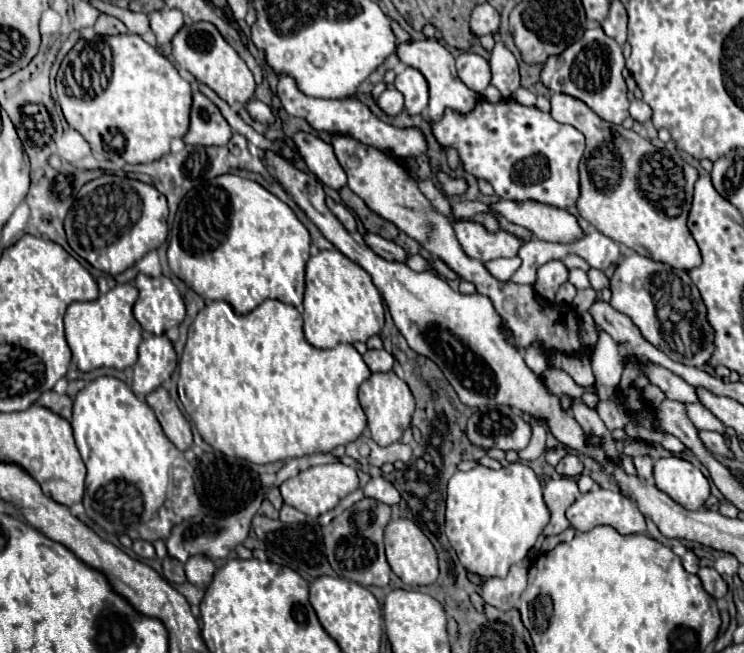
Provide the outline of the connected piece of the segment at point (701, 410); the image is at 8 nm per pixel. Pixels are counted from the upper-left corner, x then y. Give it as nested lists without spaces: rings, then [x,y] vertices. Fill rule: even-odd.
[[[690,403],[690,405],[686,405],[686,411],[698,429],[710,429],[710,431],[718,431],[718,433],[726,435],[726,427],[710,413],[708,407],[704,407],[700,403]]]

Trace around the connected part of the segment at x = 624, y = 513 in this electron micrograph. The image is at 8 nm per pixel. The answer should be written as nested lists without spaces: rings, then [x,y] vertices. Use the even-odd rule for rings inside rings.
[[[594,489],[576,499],[568,511],[568,521],[576,531],[590,531],[596,525],[612,525],[618,533],[646,533],[646,521],[640,509],[622,493]]]

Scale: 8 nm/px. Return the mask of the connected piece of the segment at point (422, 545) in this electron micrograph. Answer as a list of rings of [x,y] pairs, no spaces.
[[[396,519],[390,521],[384,529],[384,545],[386,545],[386,557],[388,563],[392,567],[392,571],[406,583],[412,587],[420,587],[420,585],[430,585],[438,579],[438,557],[436,557],[436,549],[432,547],[430,539],[418,529],[416,523],[408,521],[408,519]]]

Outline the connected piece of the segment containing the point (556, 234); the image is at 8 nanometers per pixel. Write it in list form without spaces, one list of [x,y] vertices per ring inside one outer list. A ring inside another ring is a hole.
[[[496,201],[490,209],[510,223],[530,229],[542,241],[572,243],[584,237],[578,219],[566,209],[556,209],[552,205],[540,205],[538,201]]]

